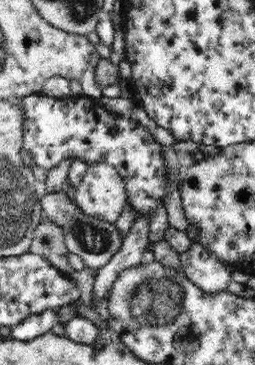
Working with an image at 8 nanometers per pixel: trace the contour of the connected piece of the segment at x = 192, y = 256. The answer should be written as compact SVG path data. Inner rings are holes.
M188 227L185 232L192 243L188 251L178 253L184 274L205 293L227 291L232 280L231 271L199 242L197 228Z

